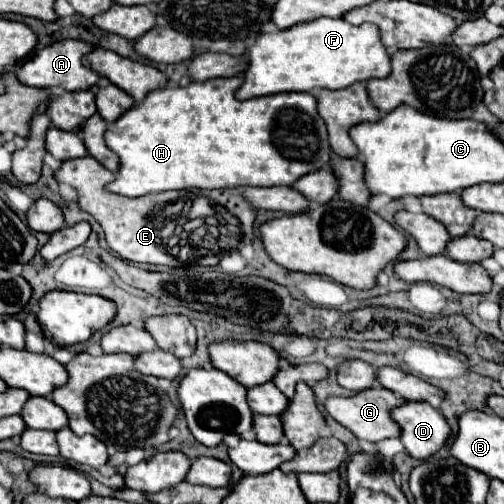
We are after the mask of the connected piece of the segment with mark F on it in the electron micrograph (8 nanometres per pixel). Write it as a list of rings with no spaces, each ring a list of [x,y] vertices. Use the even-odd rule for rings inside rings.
[[[316,18],[288,30],[262,34],[248,48],[250,66],[244,72],[244,84],[236,98],[250,100],[280,92],[312,92],[312,90],[340,90],[354,82],[368,82],[372,78],[386,78],[392,72],[390,54],[380,40],[380,30],[374,24],[352,26],[346,20]]]

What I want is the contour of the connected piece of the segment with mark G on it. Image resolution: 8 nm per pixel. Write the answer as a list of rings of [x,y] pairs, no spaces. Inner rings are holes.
[[[372,386],[372,388],[364,390],[364,392],[356,392],[352,396],[348,396],[348,398],[342,398],[342,396],[326,398],[324,408],[338,424],[342,424],[346,430],[350,430],[356,438],[368,440],[368,442],[380,442],[380,440],[386,440],[386,438],[398,438],[400,436],[400,428],[392,420],[390,410],[394,406],[400,406],[402,402],[404,400],[396,398],[394,392],[390,392],[390,390],[382,388],[382,386]]]

